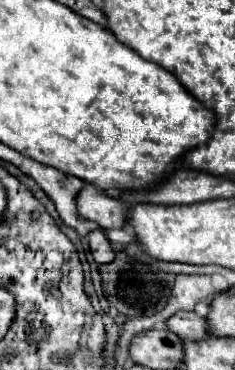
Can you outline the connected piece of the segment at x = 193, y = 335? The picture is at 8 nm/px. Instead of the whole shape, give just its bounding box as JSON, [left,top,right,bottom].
[166,310,206,340]

